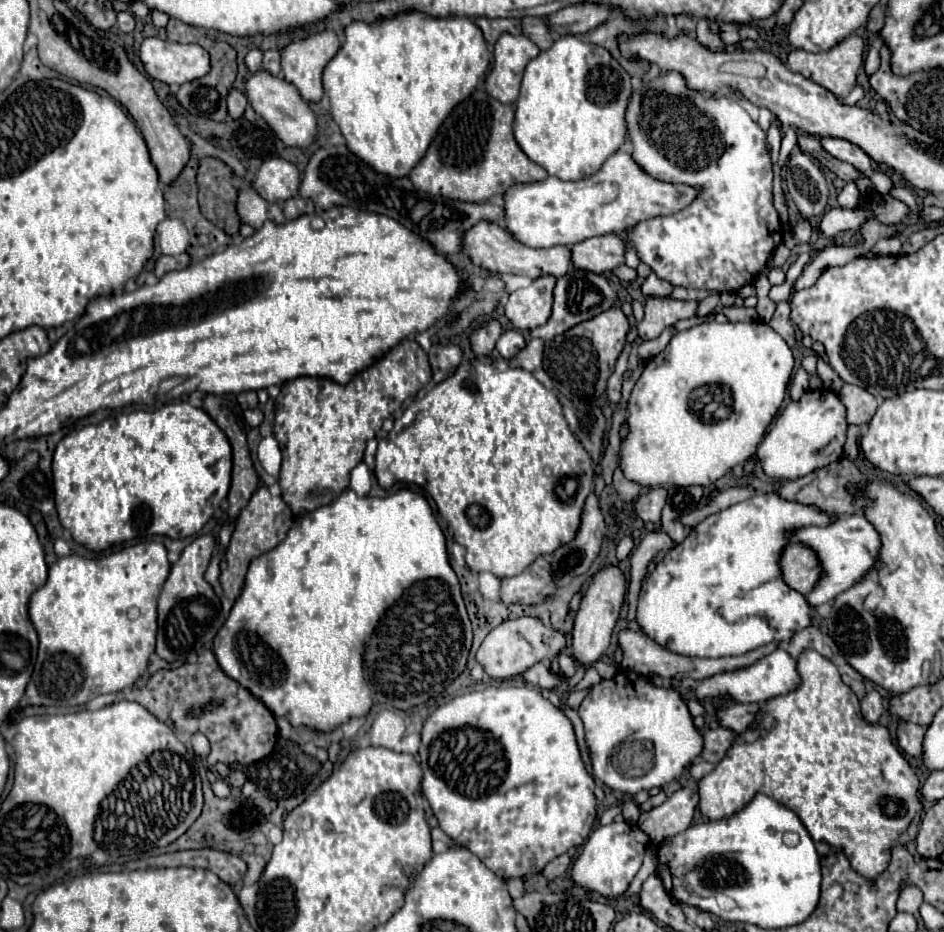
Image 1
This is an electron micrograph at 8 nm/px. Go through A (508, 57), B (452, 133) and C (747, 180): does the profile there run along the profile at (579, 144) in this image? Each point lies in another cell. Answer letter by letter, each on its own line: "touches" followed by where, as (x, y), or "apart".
A: touches (522, 76)
B: touches (521, 148)
C: touches (625, 117)

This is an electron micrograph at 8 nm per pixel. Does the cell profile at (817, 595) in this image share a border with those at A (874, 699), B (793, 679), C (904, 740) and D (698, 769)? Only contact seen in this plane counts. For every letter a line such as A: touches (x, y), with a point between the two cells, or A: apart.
A: apart
B: apart
C: apart
D: apart

